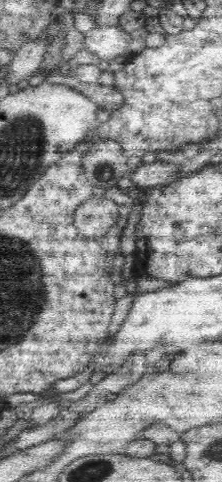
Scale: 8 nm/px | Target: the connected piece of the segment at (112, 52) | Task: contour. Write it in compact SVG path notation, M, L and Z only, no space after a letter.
M118 24L99 26L90 29L83 35L83 47L101 61L113 60L123 55L129 43L131 43L131 34Z

